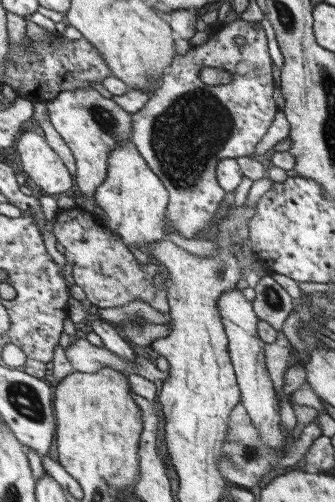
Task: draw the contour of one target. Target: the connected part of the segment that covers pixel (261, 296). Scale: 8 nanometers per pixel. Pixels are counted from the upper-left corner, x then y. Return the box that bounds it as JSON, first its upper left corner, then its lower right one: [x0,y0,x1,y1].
[253,274,293,331]

